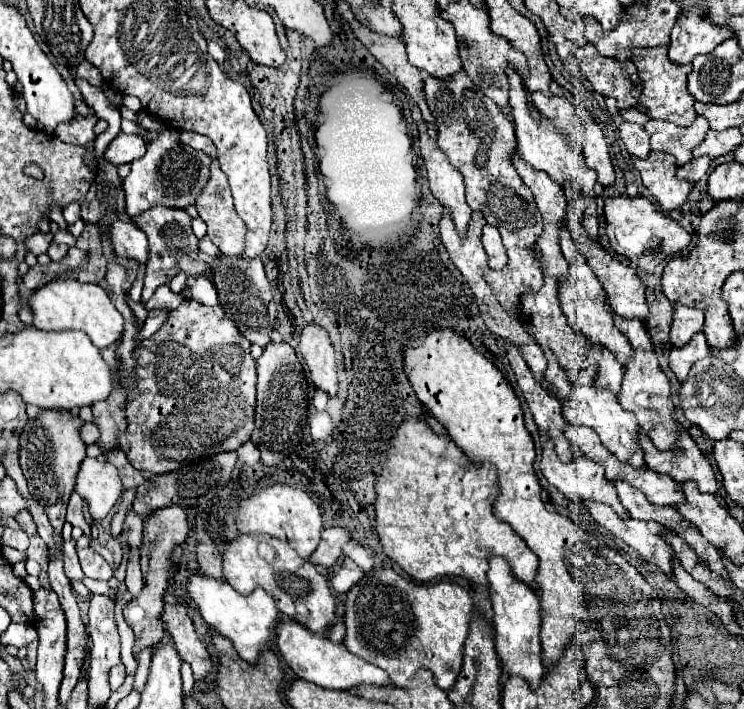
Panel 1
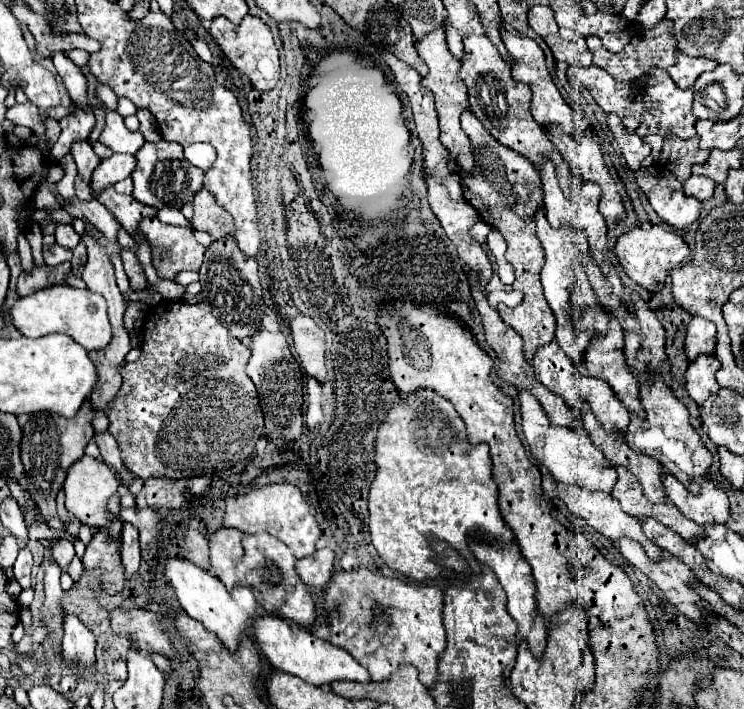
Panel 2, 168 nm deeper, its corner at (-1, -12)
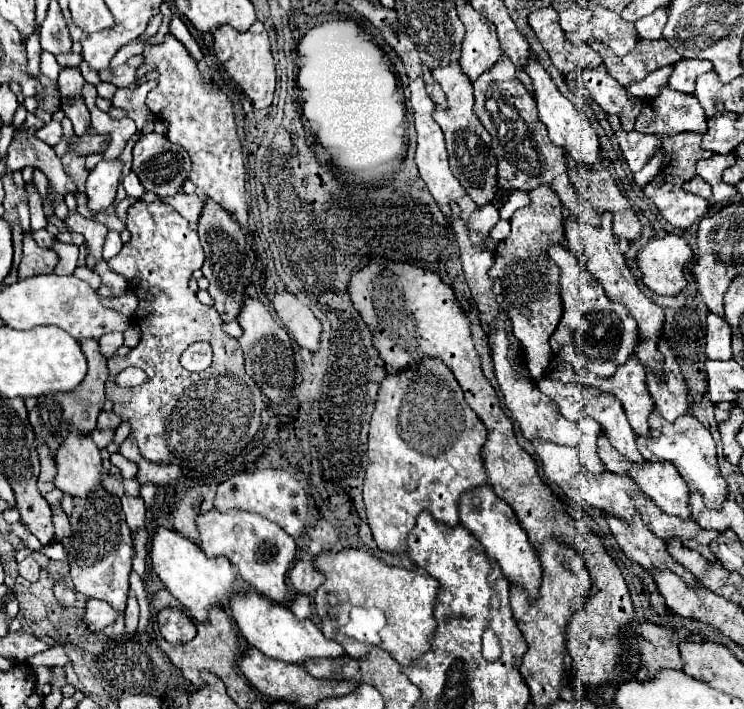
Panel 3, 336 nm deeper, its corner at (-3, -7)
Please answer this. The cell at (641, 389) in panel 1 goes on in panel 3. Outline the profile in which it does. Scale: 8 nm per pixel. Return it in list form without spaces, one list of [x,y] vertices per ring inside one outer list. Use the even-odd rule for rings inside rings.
[[[659,413],[649,415],[649,427],[651,433],[647,437],[637,437],[637,449],[647,461],[669,461],[677,467],[681,477],[689,483],[691,491],[699,491],[703,495],[703,501],[709,509],[721,509],[723,499],[727,497],[727,483],[719,475],[717,465],[717,453],[715,453],[715,441],[711,433],[699,423],[697,417],[685,413],[681,419],[675,419],[673,423],[665,421]]]

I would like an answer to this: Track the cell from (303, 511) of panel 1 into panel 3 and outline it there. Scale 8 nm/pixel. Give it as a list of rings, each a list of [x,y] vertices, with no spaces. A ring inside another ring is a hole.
[[[259,469],[253,473],[237,473],[223,481],[215,497],[217,511],[241,509],[249,513],[263,515],[265,519],[277,523],[287,535],[299,539],[307,531],[307,495],[301,483],[283,469]]]

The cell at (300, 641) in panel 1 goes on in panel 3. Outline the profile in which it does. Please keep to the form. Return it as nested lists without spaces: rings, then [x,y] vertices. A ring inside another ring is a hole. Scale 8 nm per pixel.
[[[241,591],[233,595],[231,611],[239,633],[249,641],[249,645],[271,659],[303,665],[307,659],[335,659],[345,655],[345,649],[337,641],[327,639],[313,621],[299,621],[287,605],[273,603],[255,591]]]

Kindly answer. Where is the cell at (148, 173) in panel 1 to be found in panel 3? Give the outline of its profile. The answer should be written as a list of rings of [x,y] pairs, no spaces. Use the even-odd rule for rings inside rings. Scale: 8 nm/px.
[[[143,133],[141,139],[133,147],[133,171],[137,173],[145,191],[153,191],[159,197],[171,197],[171,195],[177,195],[181,191],[183,181],[189,177],[191,159],[183,147],[169,143],[169,139],[165,135],[159,135],[159,133],[145,135]]]

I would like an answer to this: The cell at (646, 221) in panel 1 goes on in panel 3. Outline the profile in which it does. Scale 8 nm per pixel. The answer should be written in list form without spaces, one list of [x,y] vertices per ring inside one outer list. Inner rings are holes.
[[[679,235],[653,237],[639,253],[637,267],[641,281],[657,295],[677,295],[685,287],[685,267],[693,261],[693,251]]]

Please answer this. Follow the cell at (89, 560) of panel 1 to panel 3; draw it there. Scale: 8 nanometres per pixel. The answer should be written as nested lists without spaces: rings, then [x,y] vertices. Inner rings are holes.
[[[55,507],[55,509],[53,509],[53,517],[55,517],[55,535],[57,535],[57,539],[63,541],[63,539],[71,537],[71,535],[73,535],[71,525],[69,525],[69,519],[67,519],[67,515],[63,513],[61,507]]]

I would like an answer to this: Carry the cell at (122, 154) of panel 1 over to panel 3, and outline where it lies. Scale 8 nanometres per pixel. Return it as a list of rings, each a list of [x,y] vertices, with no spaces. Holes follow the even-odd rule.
[[[101,159],[87,177],[87,199],[91,211],[107,209],[117,193],[117,185],[123,175],[123,163],[119,159]]]

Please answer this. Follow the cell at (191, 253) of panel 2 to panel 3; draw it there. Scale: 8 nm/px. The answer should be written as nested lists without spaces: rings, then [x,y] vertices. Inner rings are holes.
[[[135,201],[127,211],[127,229],[131,233],[129,243],[107,263],[113,271],[135,281],[131,289],[139,297],[135,323],[141,329],[141,341],[129,355],[115,355],[107,361],[109,379],[105,383],[105,397],[113,401],[113,413],[131,425],[129,439],[137,443],[149,463],[177,463],[183,469],[209,475],[233,461],[259,433],[259,415],[265,409],[265,401],[257,383],[245,373],[243,351],[237,339],[223,331],[223,321],[215,307],[203,305],[189,289],[191,273],[201,269],[205,261],[197,231],[163,201]],[[197,341],[211,343],[213,363],[201,373],[189,373],[181,367],[179,357]],[[127,367],[143,369],[149,379],[137,387],[119,387],[115,377]],[[237,407],[239,411],[241,407],[255,407],[257,413],[253,413],[253,419],[247,417],[245,423],[241,417],[235,423],[235,417],[229,415],[235,415]],[[217,431],[227,433],[217,441]]]

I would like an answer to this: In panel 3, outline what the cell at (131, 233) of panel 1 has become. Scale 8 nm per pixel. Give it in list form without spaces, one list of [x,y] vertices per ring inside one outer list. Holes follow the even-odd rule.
[[[29,129],[29,131],[19,131],[13,135],[13,141],[9,145],[9,155],[7,155],[7,169],[11,171],[19,171],[23,167],[37,167],[41,169],[47,179],[49,179],[49,187],[59,193],[59,195],[67,195],[67,193],[73,193],[77,195],[77,185],[75,181],[65,173],[59,157],[55,155],[55,151],[39,141],[35,135],[33,135],[35,129]]]

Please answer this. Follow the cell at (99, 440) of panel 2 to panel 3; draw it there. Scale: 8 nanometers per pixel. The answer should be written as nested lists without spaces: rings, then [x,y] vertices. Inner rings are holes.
[[[111,411],[111,413],[101,413],[99,421],[97,421],[97,429],[117,429],[119,427],[119,417]]]

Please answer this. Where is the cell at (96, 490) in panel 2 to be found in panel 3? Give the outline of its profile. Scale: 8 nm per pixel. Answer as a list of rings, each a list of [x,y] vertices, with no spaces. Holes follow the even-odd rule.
[[[71,431],[67,441],[59,447],[55,465],[57,465],[57,477],[53,485],[71,497],[85,497],[103,483],[103,459],[99,455],[99,449],[89,437],[83,439],[81,435],[77,435],[77,431]]]

